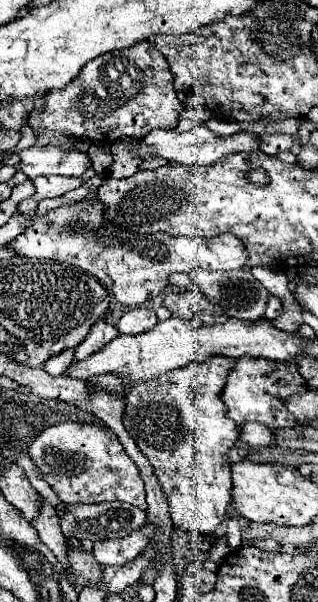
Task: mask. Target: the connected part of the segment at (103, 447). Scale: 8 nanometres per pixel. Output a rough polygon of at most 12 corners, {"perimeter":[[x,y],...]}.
{"perimeter":[[44,428],[28,446],[66,504],[146,510],[136,464],[108,428]]}

